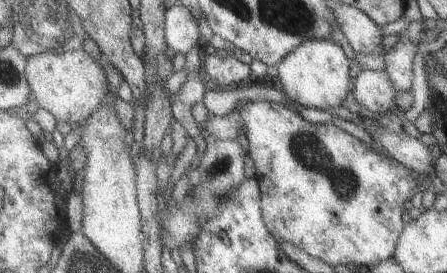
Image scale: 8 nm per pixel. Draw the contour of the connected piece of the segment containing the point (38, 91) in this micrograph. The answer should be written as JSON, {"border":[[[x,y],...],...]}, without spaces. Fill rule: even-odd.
{"border":[[[79,48],[75,51],[51,51],[27,55],[26,79],[32,91],[32,100],[39,108],[46,109],[57,121],[70,125],[80,124],[96,109],[102,108],[102,101],[108,93],[108,75],[90,53]]]}

